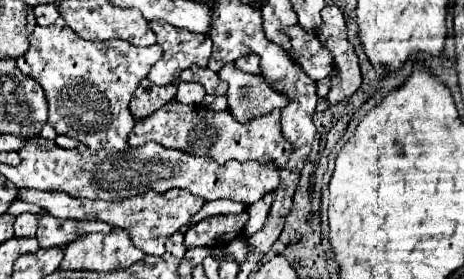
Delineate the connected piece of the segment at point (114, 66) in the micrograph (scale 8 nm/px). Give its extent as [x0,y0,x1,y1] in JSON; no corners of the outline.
[16,18,162,150]

